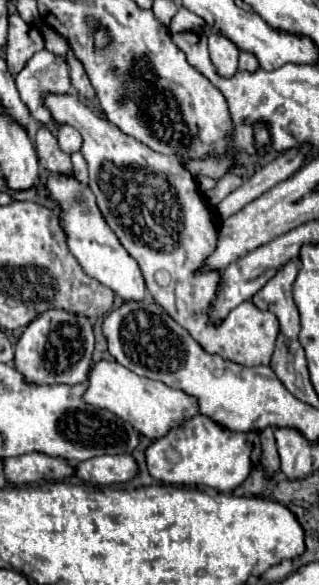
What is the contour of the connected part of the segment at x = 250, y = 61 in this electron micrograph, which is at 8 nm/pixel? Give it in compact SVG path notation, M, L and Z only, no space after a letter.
M240 53L240 65L238 65L238 71L248 71L248 73L254 73L258 69L258 61L254 55L250 53Z

